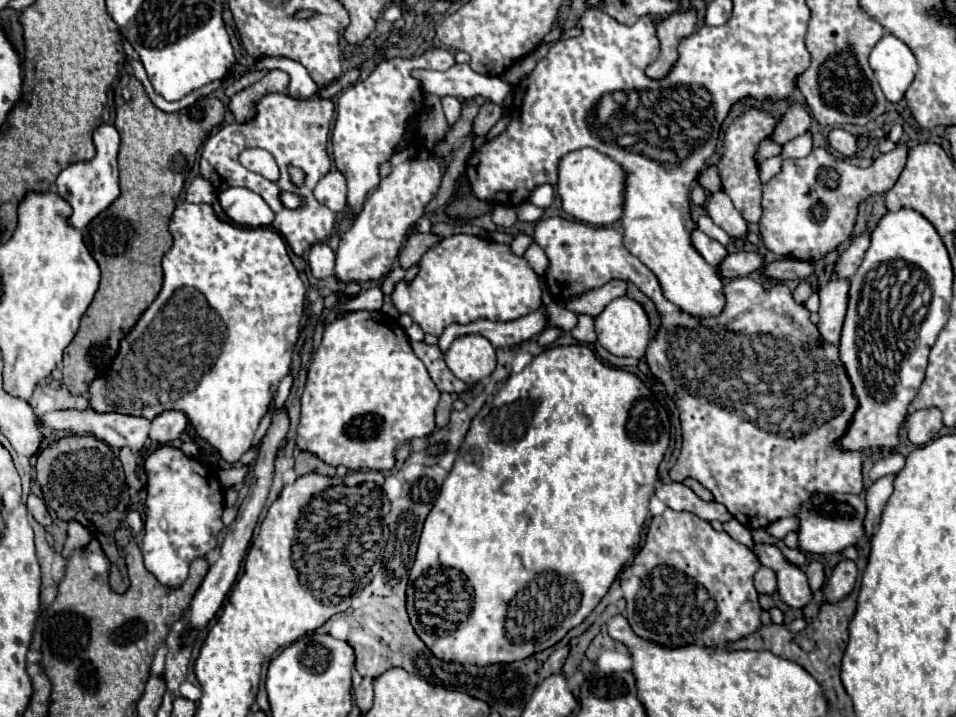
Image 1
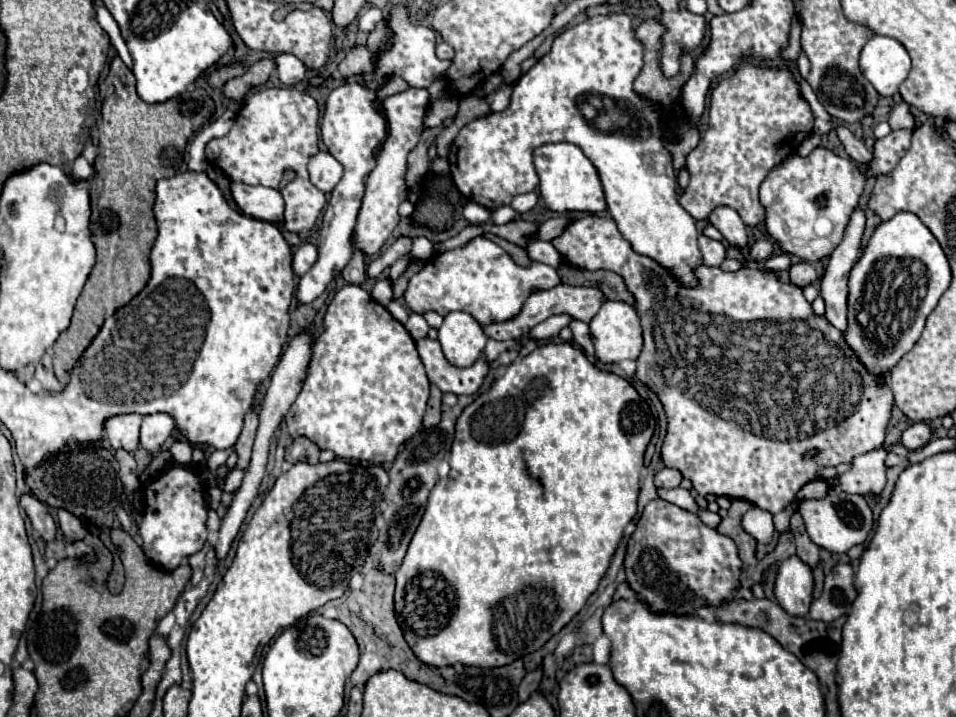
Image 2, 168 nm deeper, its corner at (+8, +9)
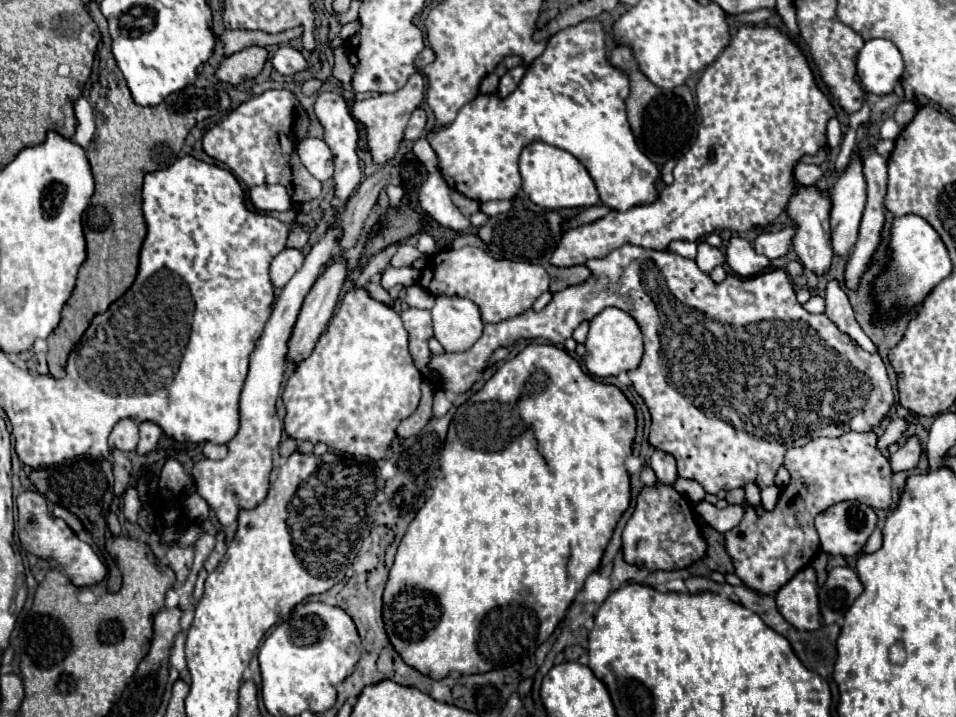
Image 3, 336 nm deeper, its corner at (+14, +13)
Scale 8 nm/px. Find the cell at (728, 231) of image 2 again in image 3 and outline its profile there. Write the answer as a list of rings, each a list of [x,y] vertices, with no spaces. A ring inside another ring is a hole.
[[[732,238],[726,246],[726,262],[740,278],[752,278],[770,266],[766,256],[754,252],[754,248],[744,238]]]

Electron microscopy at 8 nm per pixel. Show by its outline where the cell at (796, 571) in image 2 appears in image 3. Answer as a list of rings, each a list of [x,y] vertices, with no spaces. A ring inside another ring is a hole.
[[[808,566],[776,594],[780,614],[798,630],[818,630],[822,626],[816,588],[816,572]]]

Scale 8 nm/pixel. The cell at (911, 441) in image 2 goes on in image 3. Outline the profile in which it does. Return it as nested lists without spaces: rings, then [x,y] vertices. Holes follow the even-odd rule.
[[[916,436],[908,438],[908,442],[894,454],[890,454],[890,464],[892,464],[892,472],[906,472],[916,468],[920,460],[920,442]]]

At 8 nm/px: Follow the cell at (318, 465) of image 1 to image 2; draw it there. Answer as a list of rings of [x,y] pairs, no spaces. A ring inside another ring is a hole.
[[[296,438],[288,448],[286,448],[286,460],[290,464],[296,462],[308,462],[308,464],[316,464],[320,456],[320,448],[308,440],[308,438]]]

